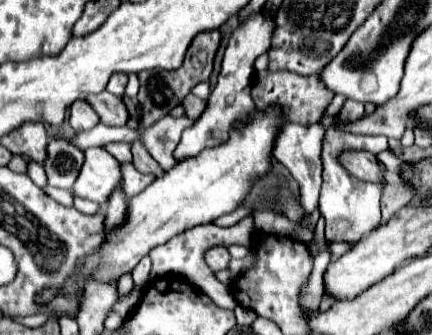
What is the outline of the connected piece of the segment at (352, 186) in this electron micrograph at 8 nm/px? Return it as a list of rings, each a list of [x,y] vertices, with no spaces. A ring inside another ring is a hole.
[[[327,130],[325,142],[323,142],[323,188],[321,188],[321,198],[319,198],[319,212],[325,218],[325,236],[329,242],[347,242],[355,244],[361,240],[361,236],[369,234],[371,230],[381,226],[381,192],[385,188],[385,182],[363,182],[353,176],[349,176],[337,162],[337,156],[341,150],[347,148],[357,148],[357,150],[369,150],[373,154],[379,154],[389,148],[385,136],[357,136],[357,134],[347,134],[339,130]]]

